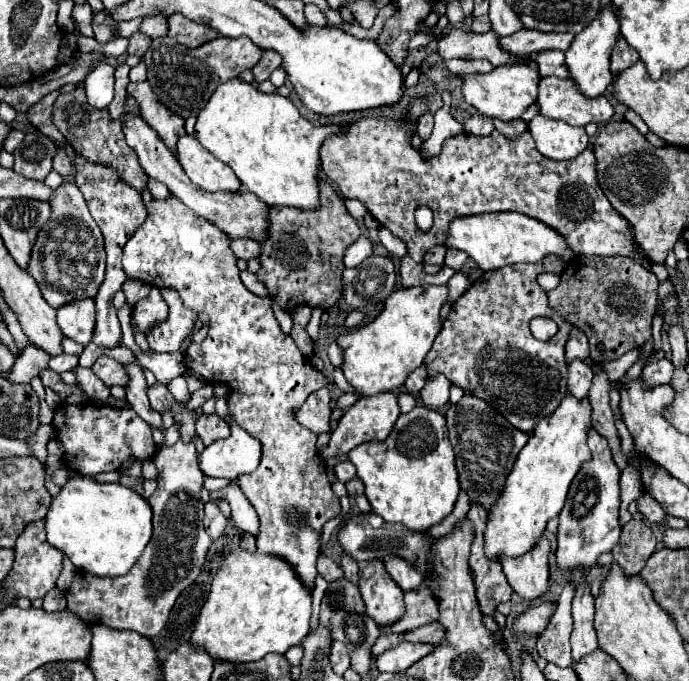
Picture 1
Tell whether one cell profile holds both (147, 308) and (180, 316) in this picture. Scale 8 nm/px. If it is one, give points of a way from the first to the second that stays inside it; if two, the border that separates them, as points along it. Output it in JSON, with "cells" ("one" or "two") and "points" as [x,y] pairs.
{"cells":"two","points":[[145,332],[148,332],[150,327],[164,321],[168,317],[169,307],[164,301],[160,289]]}

